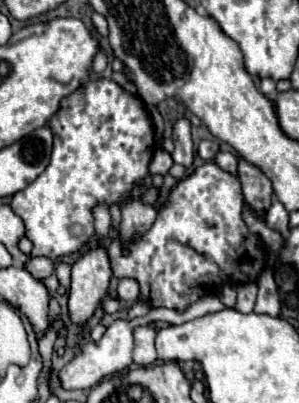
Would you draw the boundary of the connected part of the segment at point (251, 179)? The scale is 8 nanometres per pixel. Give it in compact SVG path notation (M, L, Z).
M240 159L240 163L238 163L238 179L242 183L244 199L252 205L252 209L258 217L264 217L270 207L270 199L272 199L270 179L256 165L252 165L244 159Z

